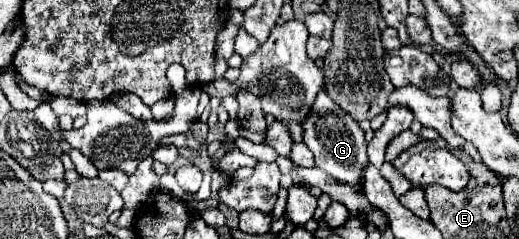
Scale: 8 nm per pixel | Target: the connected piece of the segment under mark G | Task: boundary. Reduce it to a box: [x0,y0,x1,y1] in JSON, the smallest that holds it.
[301,90,369,190]

